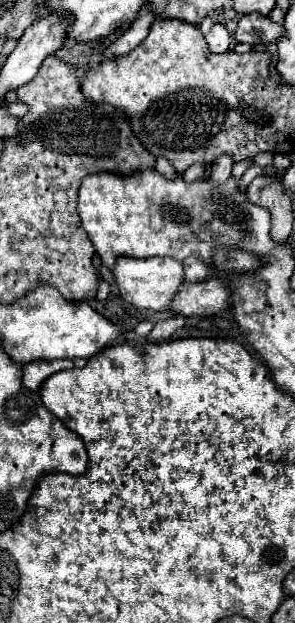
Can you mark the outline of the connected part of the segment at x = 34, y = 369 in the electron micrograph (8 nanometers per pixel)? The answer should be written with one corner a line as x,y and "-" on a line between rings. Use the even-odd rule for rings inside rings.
53,360
53,362
29,362
23,366
23,384
29,390
39,390
41,384
55,372
73,368
73,360

